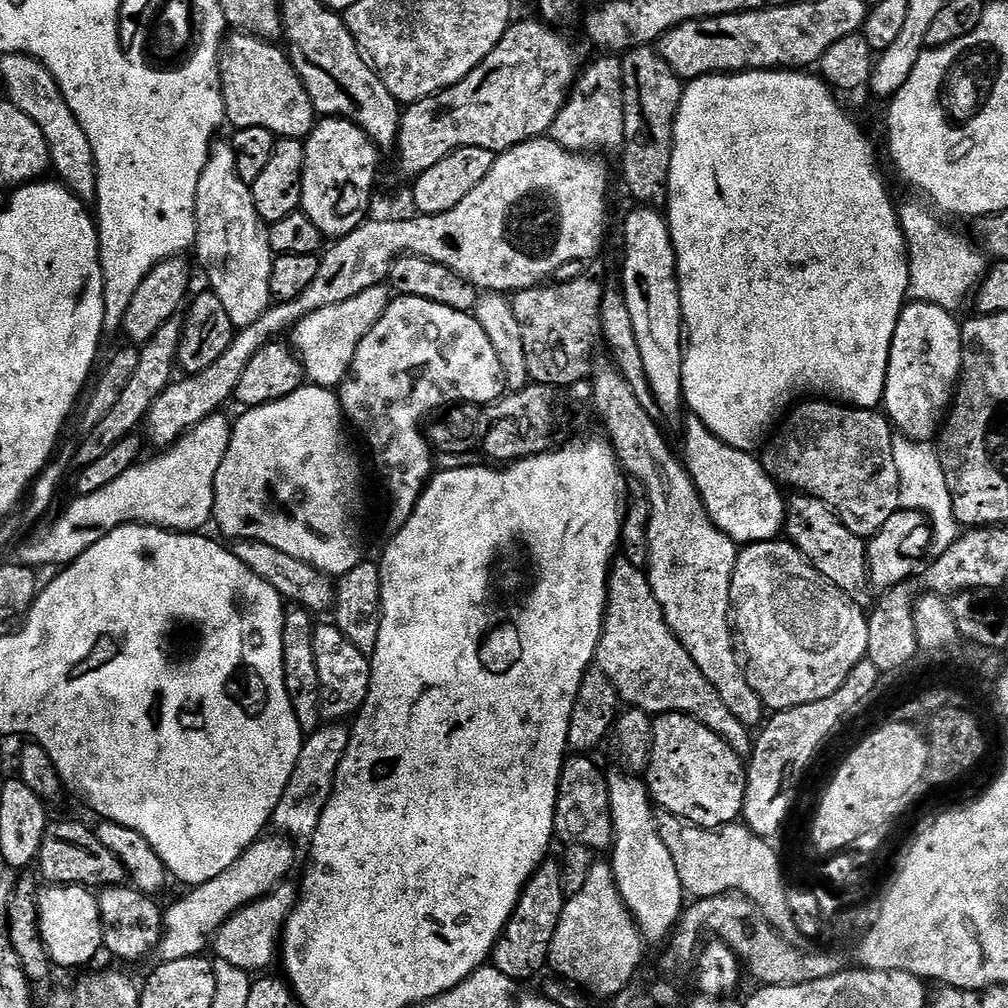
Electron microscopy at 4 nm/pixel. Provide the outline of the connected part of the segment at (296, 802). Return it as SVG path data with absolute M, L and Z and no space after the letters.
M328 722L305 739L298 754L298 766L294 766L294 774L290 774L282 802L278 802L272 815L272 824L277 833L288 838L310 838L314 834L318 818L322 818L322 810L326 810L326 802L330 802L334 778L338 774L338 766L342 766L351 737L351 731L343 723Z

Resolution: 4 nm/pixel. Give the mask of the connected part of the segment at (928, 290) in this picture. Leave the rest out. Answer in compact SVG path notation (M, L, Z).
M920 206L899 207L900 224L904 230L905 240L908 244L909 267L909 293L913 303L934 304L939 308L951 312L957 309L973 295L984 274L988 269L987 257L971 240L966 240L960 233L950 228L938 215Z

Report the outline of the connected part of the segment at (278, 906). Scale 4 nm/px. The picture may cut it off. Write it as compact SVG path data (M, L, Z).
M285 882L279 884L273 892L269 892L267 896L261 900L255 900L252 904L247 904L242 910L238 910L234 915L223 924L214 937L216 943L216 952L229 964L232 968L241 968L244 972L256 972L252 974L260 974L268 968L272 963L277 963L278 953L281 951L282 937L284 934L284 923L288 920L288 915L292 913L292 908L296 904L298 888L295 883Z

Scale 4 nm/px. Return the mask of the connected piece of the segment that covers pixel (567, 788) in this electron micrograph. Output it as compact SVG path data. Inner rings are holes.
M588 754L567 757L560 771L560 785L556 799L556 835L561 845L581 844L593 853L607 853L612 847L612 815L605 769L600 769Z

